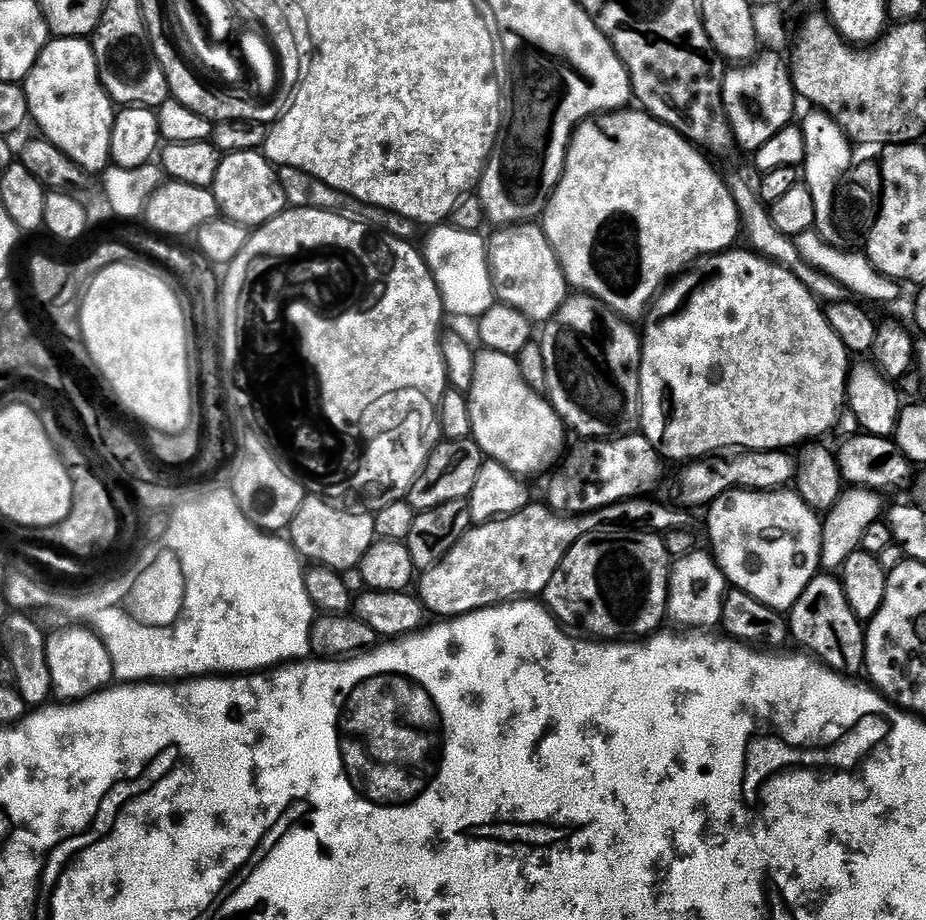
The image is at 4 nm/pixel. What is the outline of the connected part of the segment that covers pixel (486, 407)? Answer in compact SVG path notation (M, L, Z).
M477 351L473 382L466 395L472 423L471 439L484 451L487 459L496 460L521 478L547 473L559 465L566 452L566 425L551 403L523 380L517 357Z

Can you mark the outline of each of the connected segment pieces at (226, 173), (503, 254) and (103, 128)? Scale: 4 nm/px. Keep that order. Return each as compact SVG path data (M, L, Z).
M260 150L227 153L220 161L218 174L214 174L211 189L219 215L225 220L238 222L249 230L261 228L289 207L276 165L268 161Z
M525 222L500 226L495 231L492 237L487 237L486 243L496 300L522 310L534 322L551 320L568 299L570 285L543 227L536 222Z
M61 36L49 39L38 54L34 70L24 79L24 93L31 123L40 127L39 135L49 140L89 174L103 173L112 158L112 131L117 105L109 98L98 74L98 62L87 39Z

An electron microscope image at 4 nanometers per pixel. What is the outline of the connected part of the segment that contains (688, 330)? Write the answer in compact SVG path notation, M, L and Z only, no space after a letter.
M729 250L726 252L716 252L712 256L702 256L695 264L691 265L687 270L675 277L661 291L660 295L652 301L646 315L643 317L642 339L640 342L640 426L639 431L646 437L650 443L655 446L656 451L660 453L665 461L680 460L679 462L700 462L705 458L723 453L725 450L747 450L749 452L769 452L770 450L792 450L803 442L811 441L815 438L824 438L824 435L831 430L836 424L836 419L843 413L846 408L846 397L848 394L848 373L850 371L850 353L848 347L842 342L842 338L838 338L838 334L834 334L834 330L830 326L830 322L824 316L824 308L821 301L813 296L812 291L794 275L789 268L783 268L781 264L776 264L772 260L766 259L758 252L745 250L745 252L736 252L737 250Z

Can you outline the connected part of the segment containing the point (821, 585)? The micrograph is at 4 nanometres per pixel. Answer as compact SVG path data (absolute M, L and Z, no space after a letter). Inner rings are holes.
M818 574L802 590L802 598L790 609L790 636L817 657L820 663L832 668L835 672L856 674L864 668L864 634L865 625L850 610L846 600L846 590L839 579L832 574ZM828 575L828 576L824 576Z

